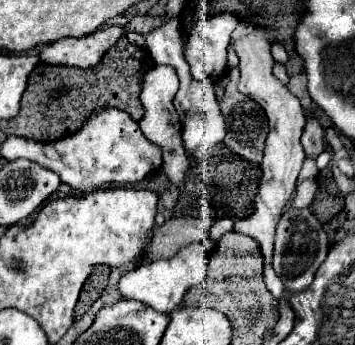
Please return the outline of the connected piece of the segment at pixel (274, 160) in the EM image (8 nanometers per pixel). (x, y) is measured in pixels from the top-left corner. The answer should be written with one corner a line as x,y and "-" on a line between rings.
254,29
250,35
238,39
234,43
234,49
236,49
236,55
240,57
240,73
242,73
238,91
242,91
250,99
258,101
262,105
262,109
266,111
266,117
270,123
266,151
264,151
264,159
260,163
262,179
258,183
258,193
248,209
248,217
234,221
234,231
254,237
260,243
262,253
266,253
266,251
270,251
270,245
274,241
276,223
280,221
284,207
290,205
290,199
296,189
296,179
298,179
302,161
306,157
304,149
300,145
300,135
302,135
306,117
304,117
304,111
302,111
298,99
272,75
274,59
270,55
268,41
260,35
260,29

